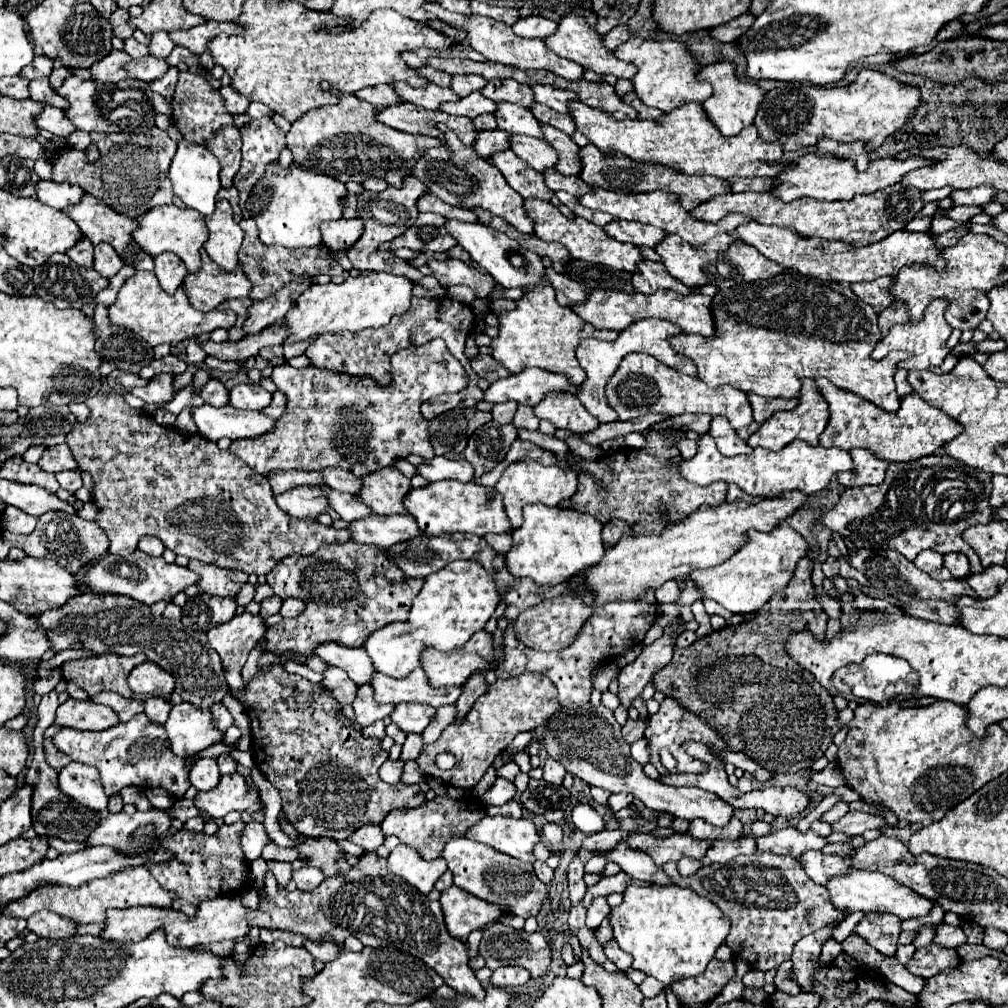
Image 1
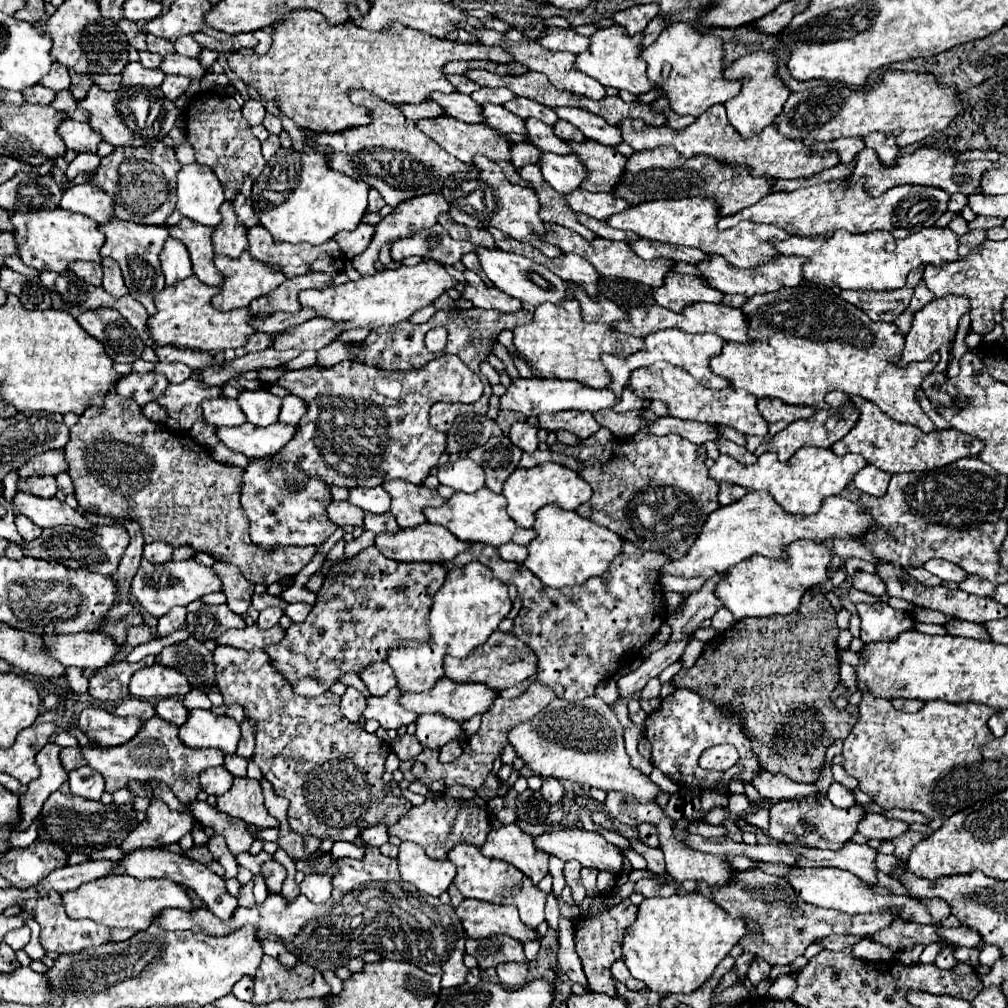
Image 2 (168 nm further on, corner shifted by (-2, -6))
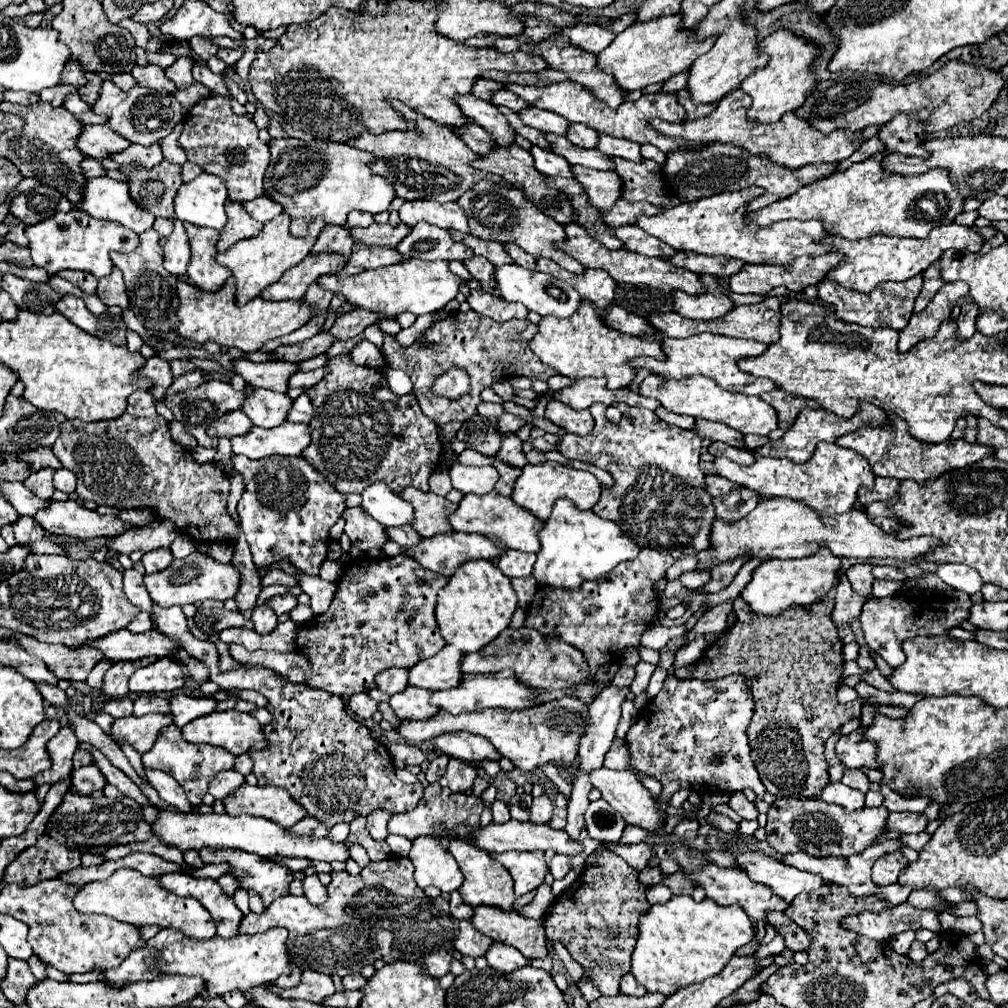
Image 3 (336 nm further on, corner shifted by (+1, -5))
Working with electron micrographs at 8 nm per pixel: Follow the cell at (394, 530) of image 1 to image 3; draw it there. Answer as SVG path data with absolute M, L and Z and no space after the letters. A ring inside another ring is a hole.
M441 533L433 539L423 539L419 545L405 549L409 557L419 561L429 571L451 577L459 565L471 559L497 559L505 549L495 545L485 535Z

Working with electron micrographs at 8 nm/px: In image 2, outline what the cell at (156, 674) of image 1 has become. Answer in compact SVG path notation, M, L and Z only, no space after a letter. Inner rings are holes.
M162 664L146 666L130 678L130 694L142 700L182 696L188 690L188 680L174 668L164 668Z

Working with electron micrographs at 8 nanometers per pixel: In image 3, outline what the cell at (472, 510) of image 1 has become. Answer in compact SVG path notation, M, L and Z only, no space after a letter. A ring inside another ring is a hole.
M491 491L485 497L483 495L481 497L479 495L465 495L463 501L459 503L459 509L453 515L449 515L449 521L451 521L455 531L497 537L509 549L517 549L517 551L525 551L525 553L537 553L541 549L537 533L541 531L543 521L537 519L527 509L515 505L509 497L503 497L503 495L495 493L495 491Z

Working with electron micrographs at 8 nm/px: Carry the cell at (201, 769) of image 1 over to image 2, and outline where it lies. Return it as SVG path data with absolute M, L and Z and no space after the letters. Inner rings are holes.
M214 766L200 772L200 788L212 796L220 796L230 790L232 780L234 776L224 766Z

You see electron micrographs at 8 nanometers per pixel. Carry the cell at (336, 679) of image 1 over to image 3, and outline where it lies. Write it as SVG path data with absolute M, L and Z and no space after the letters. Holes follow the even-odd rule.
M357 693L357 695L351 695L349 699L349 707L355 715L359 715L361 719L369 719L373 717L373 713L377 711L377 701L371 699L367 693Z

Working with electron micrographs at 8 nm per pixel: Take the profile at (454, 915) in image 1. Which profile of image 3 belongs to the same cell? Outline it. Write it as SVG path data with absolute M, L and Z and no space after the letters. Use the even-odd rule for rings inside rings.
M475 907L473 925L493 941L519 949L527 959L547 957L547 939L541 921L521 917L517 911L501 911L499 907Z

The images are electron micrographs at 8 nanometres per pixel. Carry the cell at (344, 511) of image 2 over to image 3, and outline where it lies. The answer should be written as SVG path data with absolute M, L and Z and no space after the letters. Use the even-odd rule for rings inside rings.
M353 507L345 509L345 533L351 539L351 543L361 543L361 551L369 549L381 549L387 541L389 535L385 533L385 527L377 523L375 519L369 519L369 513L363 507Z

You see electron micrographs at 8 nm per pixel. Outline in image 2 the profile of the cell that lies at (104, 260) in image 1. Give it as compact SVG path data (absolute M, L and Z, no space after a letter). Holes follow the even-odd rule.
M102 258L102 270L104 270L102 286L110 296L120 298L120 296L128 294L128 288L124 286L124 280L120 274L120 266L112 258Z

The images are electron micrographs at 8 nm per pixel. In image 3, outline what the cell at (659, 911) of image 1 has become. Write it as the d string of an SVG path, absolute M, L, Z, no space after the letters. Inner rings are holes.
M689 895L673 897L665 905L653 905L647 915L641 917L639 923L639 939L637 947L633 951L633 967L631 973L637 979L639 985L643 985L649 993L663 993L673 995L673 991L679 991L681 987L687 987L689 983L699 983L707 977L719 975L727 961L735 955L735 951L747 943L751 943L755 937L753 921L739 905L721 907L713 903L711 899L705 899L701 903L695 903Z

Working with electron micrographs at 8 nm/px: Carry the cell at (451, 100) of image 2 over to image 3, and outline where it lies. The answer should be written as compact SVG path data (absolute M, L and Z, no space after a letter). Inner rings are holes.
M461 95L457 103L471 121L481 125L485 131L489 131L495 137L495 143L499 147L509 149L515 143L515 131L511 129L509 121L501 115L501 111L495 105L481 101L473 95Z

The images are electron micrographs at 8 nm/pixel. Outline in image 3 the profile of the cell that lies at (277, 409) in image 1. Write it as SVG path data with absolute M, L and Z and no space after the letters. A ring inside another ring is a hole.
M299 395L289 411L289 421L293 423L309 423L313 419L313 405L311 405L311 399L309 395Z

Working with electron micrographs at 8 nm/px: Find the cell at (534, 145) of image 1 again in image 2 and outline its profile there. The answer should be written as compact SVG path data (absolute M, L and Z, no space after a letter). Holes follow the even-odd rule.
M542 152L538 166L544 180L560 194L576 190L580 186L580 180L584 180L584 166L580 164L576 154L560 156L552 152Z

